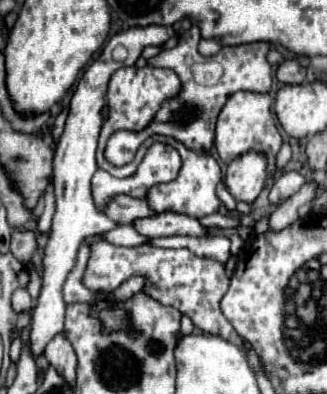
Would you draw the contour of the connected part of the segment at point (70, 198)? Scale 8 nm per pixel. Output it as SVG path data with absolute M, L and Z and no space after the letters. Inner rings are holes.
M149 25L149 27L131 27L127 31L121 31L109 39L105 49L101 51L101 57L95 59L85 73L81 75L73 95L71 95L71 111L65 123L65 131L57 143L55 151L55 161L53 161L53 187L55 187L55 215L53 215L53 225L49 233L49 241L45 245L45 257L43 257L43 285L41 293L37 297L37 303L33 307L33 319L31 319L31 353L33 357L41 357L45 351L45 345L55 337L55 333L63 331L63 321L65 321L65 301L63 301L63 283L69 275L69 271L75 267L77 261L77 249L83 243L85 237L97 235L97 233L107 233L115 229L119 223L109 219L105 213L99 213L93 205L91 197L91 177L97 171L95 163L95 149L97 149L97 137L103 125L101 119L101 109L105 105L105 91L107 91L107 81L111 79L111 73L119 67L135 65L139 59L141 51L147 45L161 45L169 37L173 37L175 31L173 27L163 27L163 25ZM123 45L129 55L125 61L117 63L111 57L111 51Z

